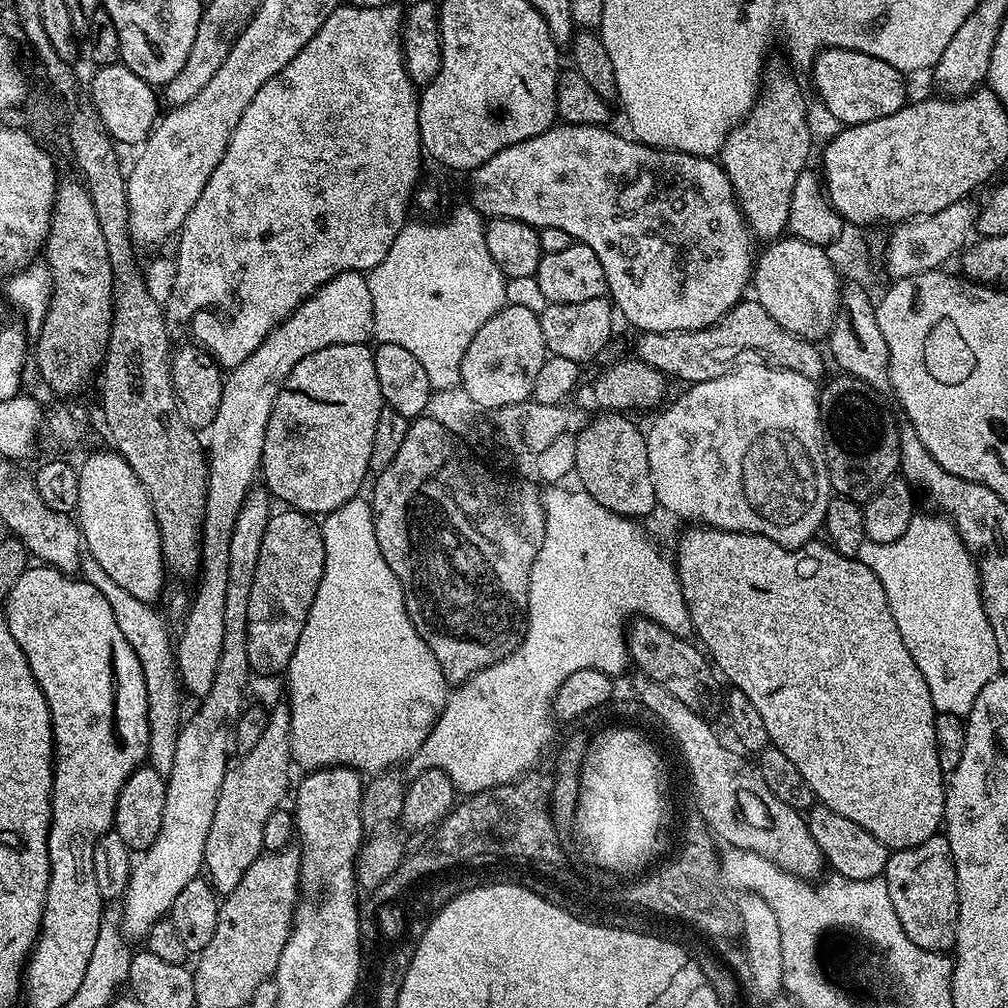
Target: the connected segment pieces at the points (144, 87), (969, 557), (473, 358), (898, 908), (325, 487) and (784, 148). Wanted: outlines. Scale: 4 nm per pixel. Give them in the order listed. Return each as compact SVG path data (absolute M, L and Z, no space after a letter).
M123 62L101 64L95 71L96 73L92 76L90 99L106 132L117 145L143 145L152 129L155 128L157 119L162 112L157 89L138 78Z
M943 514L928 515L932 516L912 515L910 526L906 526L902 537L892 543L874 543L865 539L856 558L869 566L882 582L902 642L906 650L910 650L910 658L914 658L918 670L922 670L926 686L930 686L930 698L937 713L945 712L964 718L974 706L978 694L982 694L982 686L986 686L986 682L999 676L1002 671L998 642L994 638L994 630L990 630L980 597L980 570L973 553L968 551L949 517Z
M508 304L494 313L474 335L462 358L459 385L480 410L517 404L531 397L538 370L549 355L539 315L522 306Z
M937 834L913 848L893 851L883 878L886 890L890 890L890 902L894 902L894 914L898 914L906 936L922 950L951 953L956 943L958 890L948 837Z
M343 344L342 346L326 346L322 350L314 350L314 354L306 354L294 370L286 378L278 398L274 402L274 410L270 410L270 422L266 422L266 442L262 442L262 458L260 466L262 469L262 484L273 497L281 500L281 505L297 512L303 512L313 518L323 518L329 512L338 510L346 502L357 499L361 495L360 487L364 479L370 476L370 446L374 446L374 425L378 418L372 408L372 396L374 400L374 386L378 382L378 370L374 370L373 349L368 344Z
M770 72L763 81L756 105L725 138L724 146L718 153L719 163L732 183L736 202L744 214L744 219L748 221L749 233L757 241L764 240L763 242L771 242L785 235L794 182L798 182L801 173L809 167L808 159L812 156L812 128L808 125L808 104L804 101L803 90L790 73Z

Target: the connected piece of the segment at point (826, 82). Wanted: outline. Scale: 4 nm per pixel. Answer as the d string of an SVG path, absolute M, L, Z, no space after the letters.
M822 48L811 66L810 75L816 83L816 92L820 95L825 110L840 126L886 118L886 114L902 110L909 99L908 88L904 85L905 73L894 70L890 62L882 62L858 50Z

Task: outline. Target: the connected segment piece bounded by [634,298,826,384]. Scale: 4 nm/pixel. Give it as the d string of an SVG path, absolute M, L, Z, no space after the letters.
M745 298L740 303L726 313L717 324L712 324L708 328L702 330L674 330L673 332L642 332L635 337L636 352L635 359L646 362L646 366L654 366L654 370L663 372L665 377L672 378L677 376L678 379L684 380L688 384L697 384L698 382L706 382L710 378L714 378L718 374L716 363L724 364L720 366L728 366L733 363L732 355L738 350L754 350L764 354L763 359L769 365L777 368L785 368L786 370L794 370L794 374L802 374L806 378L819 381L820 375L824 372L824 360L826 364L826 356L823 351L820 352L815 343L810 340L803 340L801 336L790 334L790 330L782 330L782 326L778 326L778 322L774 322L774 318L770 318L770 314L766 314L766 310L754 298Z

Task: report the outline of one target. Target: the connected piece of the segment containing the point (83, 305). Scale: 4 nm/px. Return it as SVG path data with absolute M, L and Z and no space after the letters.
M61 179L52 203L52 223L42 249L52 274L52 296L46 318L34 340L36 368L52 392L72 396L101 371L113 326L110 258L91 196L79 179Z

